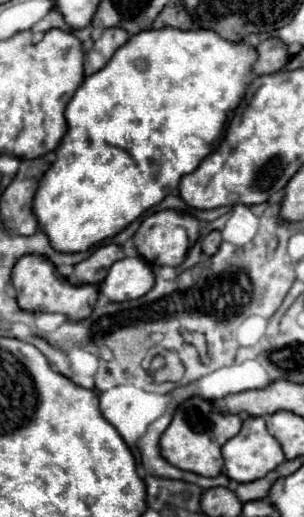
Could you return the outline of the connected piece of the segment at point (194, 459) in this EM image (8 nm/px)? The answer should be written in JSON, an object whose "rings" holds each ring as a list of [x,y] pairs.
{"rings":[[[192,397],[176,409],[172,423],[160,437],[160,451],[164,459],[168,459],[168,463],[172,463],[174,467],[180,467],[184,471],[192,471],[204,477],[216,477],[224,469],[224,459],[220,449],[228,439],[240,433],[240,427],[242,427],[242,419],[238,415],[214,413],[210,401]]]}

